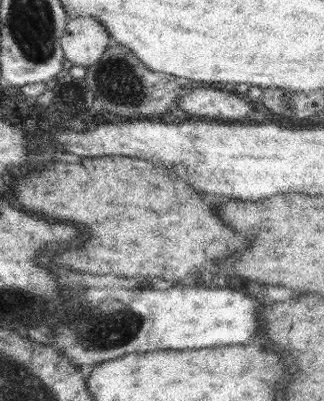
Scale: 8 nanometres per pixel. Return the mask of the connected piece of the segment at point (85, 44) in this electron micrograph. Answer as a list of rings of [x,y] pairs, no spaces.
[[[91,16],[69,19],[61,38],[65,60],[88,68],[100,62],[110,39],[106,27]]]

